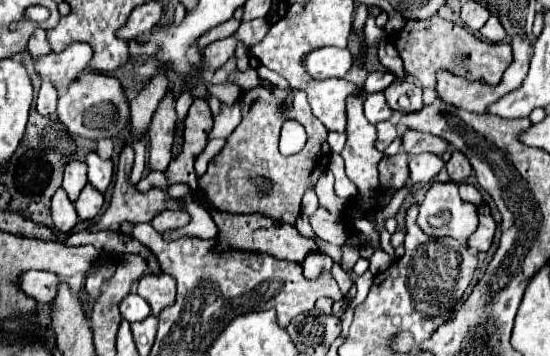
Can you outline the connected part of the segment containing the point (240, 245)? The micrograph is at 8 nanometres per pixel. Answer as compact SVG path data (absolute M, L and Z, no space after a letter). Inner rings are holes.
M206 199L203 206L211 214L214 222L220 222L220 234L218 234L218 248L234 248L234 250L252 250L252 252L264 252L280 260L290 260L290 262L304 262L304 258L312 252L320 252L320 246L312 238L304 238L294 226L282 224L278 220L272 220L262 214L226 214L218 212L215 207L209 205Z

